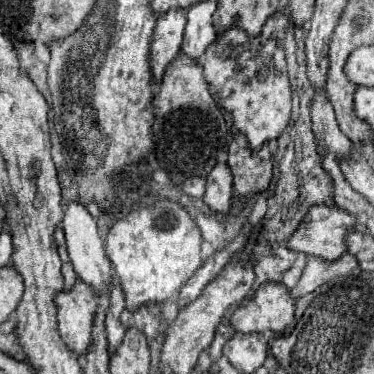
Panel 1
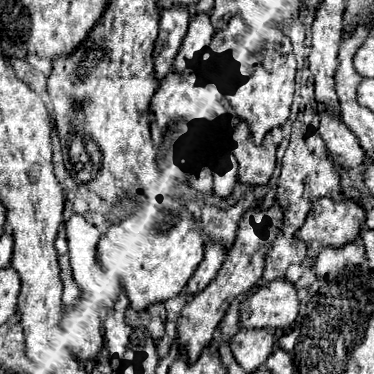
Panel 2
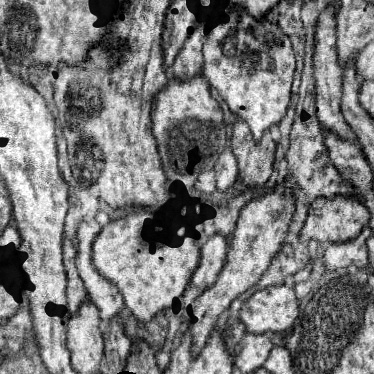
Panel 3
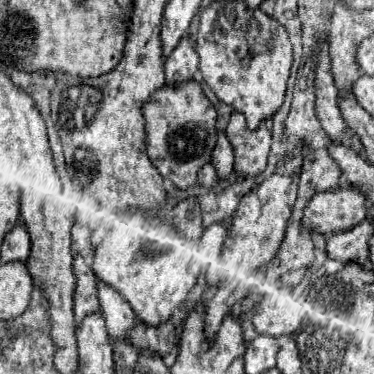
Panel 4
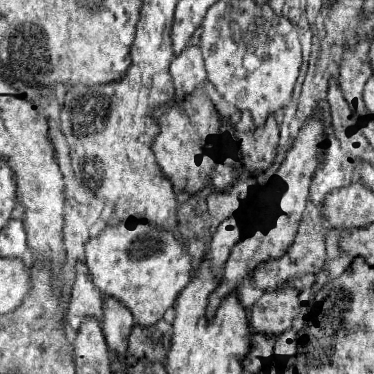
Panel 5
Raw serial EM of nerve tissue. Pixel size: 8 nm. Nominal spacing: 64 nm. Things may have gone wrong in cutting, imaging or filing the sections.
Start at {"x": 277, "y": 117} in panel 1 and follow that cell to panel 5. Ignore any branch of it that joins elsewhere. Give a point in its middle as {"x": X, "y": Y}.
{"x": 236, "y": 26}

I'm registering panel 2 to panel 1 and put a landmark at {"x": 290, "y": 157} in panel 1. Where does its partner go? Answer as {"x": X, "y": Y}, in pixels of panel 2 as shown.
{"x": 293, "y": 152}

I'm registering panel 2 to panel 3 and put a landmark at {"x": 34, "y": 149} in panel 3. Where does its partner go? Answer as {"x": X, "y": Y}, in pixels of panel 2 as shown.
{"x": 31, "y": 154}

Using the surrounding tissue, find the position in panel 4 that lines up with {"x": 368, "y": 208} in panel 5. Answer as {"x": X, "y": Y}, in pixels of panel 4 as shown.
{"x": 362, "y": 205}

